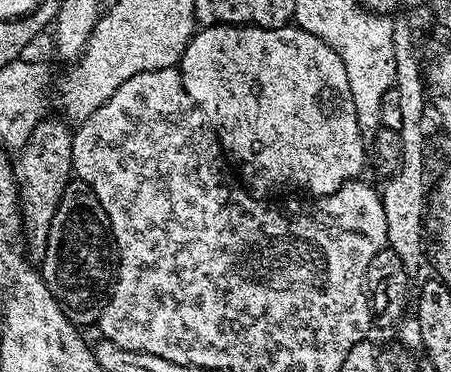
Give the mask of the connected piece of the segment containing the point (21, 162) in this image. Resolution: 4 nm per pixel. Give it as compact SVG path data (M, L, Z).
M47 117L32 129L32 137L20 149L22 155L16 159L16 178L18 181L18 198L22 213L22 230L25 238L37 249L45 248L48 229L52 217L60 205L60 197L70 184L74 162L72 161L71 128L61 118Z

